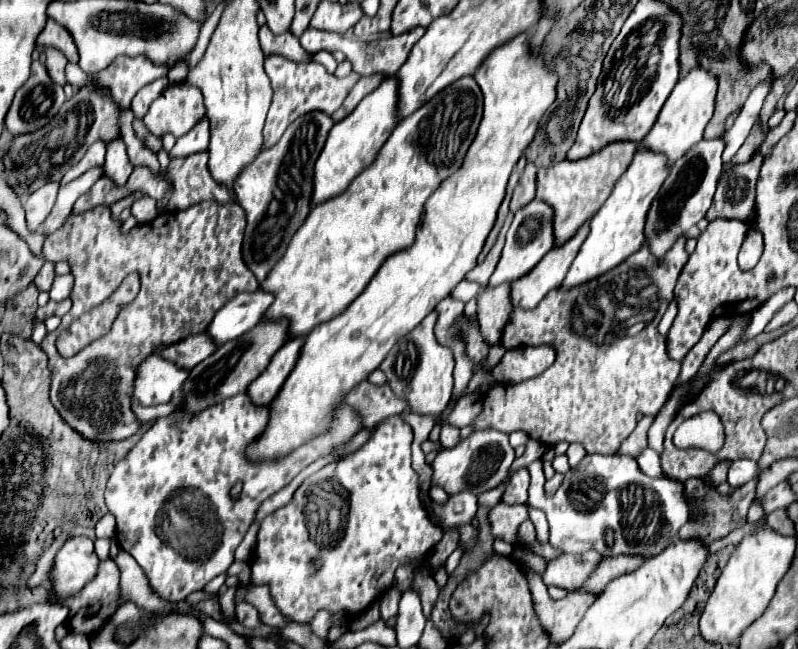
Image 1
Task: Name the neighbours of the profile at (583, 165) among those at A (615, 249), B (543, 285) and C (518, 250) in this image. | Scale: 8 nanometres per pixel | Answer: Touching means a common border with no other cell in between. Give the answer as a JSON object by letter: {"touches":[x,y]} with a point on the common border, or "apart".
{"A":{"touches":[614,186]},"B":{"touches":[572,236]},"C":{"touches":[552,217]}}

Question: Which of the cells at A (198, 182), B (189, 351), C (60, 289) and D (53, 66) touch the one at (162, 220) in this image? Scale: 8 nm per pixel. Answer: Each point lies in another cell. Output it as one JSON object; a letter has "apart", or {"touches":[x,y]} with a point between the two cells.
{"A":{"touches":[200,201]},"B":{"touches":[178,340]},"C":{"touches":[72,284]},"D":"apart"}

